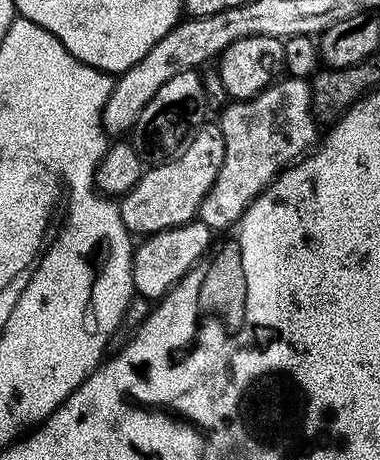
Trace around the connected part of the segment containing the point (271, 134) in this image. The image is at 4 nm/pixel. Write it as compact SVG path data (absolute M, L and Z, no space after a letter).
M281 77L272 85L258 92L258 96L241 102L232 100L218 114L218 125L222 128L222 140L226 140L226 156L222 156L222 168L218 168L218 180L210 184L206 200L202 200L198 221L214 232L227 232L246 212L246 208L264 189L272 183L281 170L300 161L317 145L318 123L312 114L312 94L309 79Z

